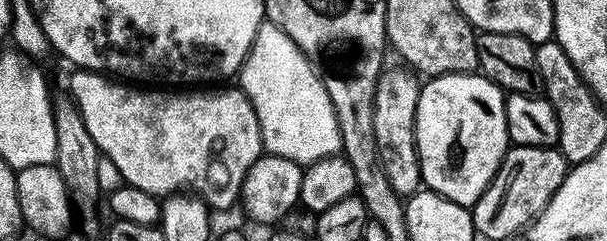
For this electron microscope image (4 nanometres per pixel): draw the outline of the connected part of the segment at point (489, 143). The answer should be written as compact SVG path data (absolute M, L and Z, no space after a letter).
M482 73L469 75L436 75L428 78L419 88L419 100L417 101L417 113L415 114L415 144L419 150L419 174L422 182L430 190L436 191L438 195L444 195L449 201L468 209L474 208L475 202L485 193L485 189L491 184L491 178L499 172L499 166L504 155L509 150L507 137L507 122L505 121L505 95L495 83L490 83Z

